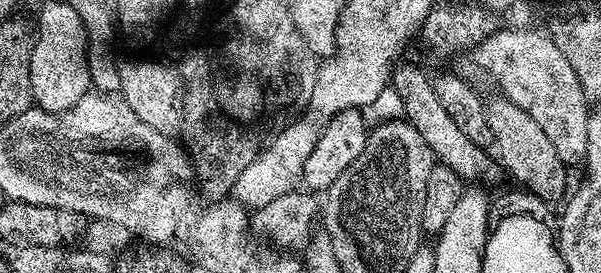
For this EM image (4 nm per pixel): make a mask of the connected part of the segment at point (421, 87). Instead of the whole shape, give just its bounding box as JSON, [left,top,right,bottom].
[393,63,497,182]

